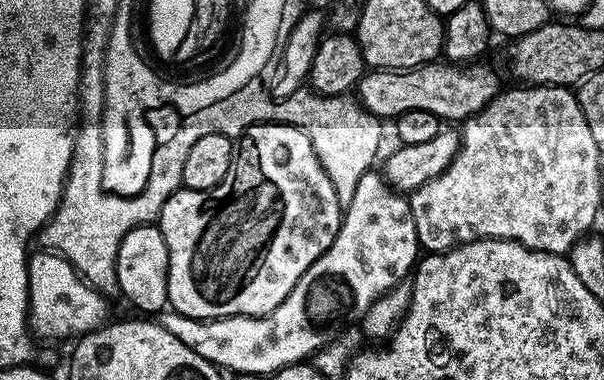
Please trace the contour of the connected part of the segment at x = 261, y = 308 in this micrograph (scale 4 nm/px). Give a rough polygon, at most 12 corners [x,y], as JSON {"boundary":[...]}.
{"boundary":[[306,132],[238,138],[160,209],[168,300],[270,314],[342,207]]}

